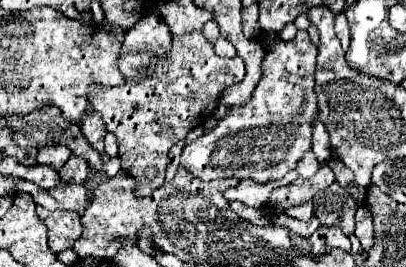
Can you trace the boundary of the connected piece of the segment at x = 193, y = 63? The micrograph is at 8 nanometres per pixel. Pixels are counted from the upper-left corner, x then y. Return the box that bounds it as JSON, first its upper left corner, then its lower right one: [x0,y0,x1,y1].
[90,32,244,196]

